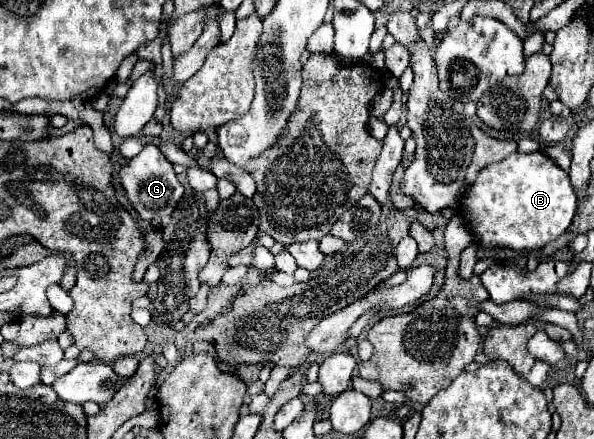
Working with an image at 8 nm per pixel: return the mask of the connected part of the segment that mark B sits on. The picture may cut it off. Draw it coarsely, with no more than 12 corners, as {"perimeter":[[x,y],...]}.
{"perimeter":[[545,153],[483,167],[461,199],[479,247],[531,253],[577,195]]}

